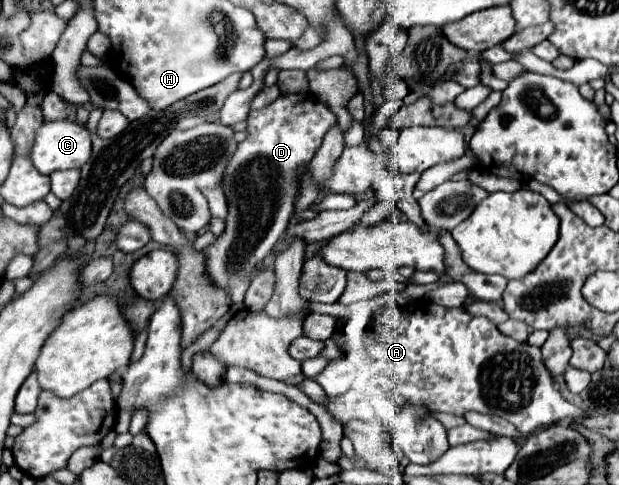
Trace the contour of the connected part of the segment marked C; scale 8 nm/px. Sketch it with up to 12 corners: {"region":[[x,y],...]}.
{"region":[[66,119],[36,129],[30,159],[42,175],[80,169],[92,143]]}

